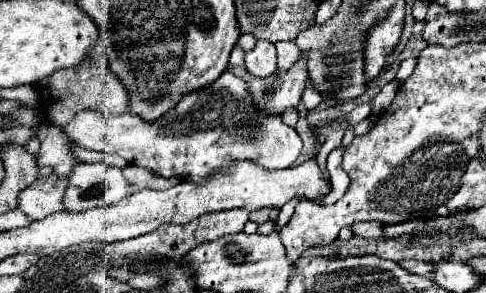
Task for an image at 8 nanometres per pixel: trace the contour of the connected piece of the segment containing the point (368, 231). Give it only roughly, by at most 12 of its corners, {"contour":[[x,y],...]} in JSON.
{"contour":[[357,222],[350,229],[358,237],[382,237],[382,223]]}

